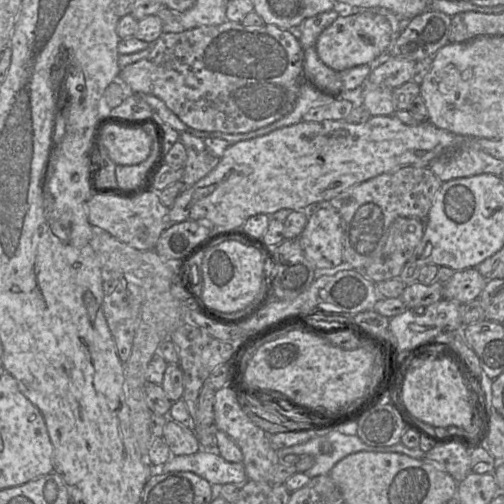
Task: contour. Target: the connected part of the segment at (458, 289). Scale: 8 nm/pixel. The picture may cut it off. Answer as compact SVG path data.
M477 268L455 271L453 276L443 283L442 299L468 303L480 295L486 283L487 280Z

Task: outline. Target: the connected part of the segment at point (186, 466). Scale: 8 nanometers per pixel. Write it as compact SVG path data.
M203 449L191 455L172 455L162 467L153 467L152 475L175 471L193 472L213 487L225 484L243 485L247 481L242 463L228 462L219 454Z

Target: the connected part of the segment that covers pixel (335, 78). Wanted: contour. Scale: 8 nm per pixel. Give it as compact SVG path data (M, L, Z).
M315 47L304 50L303 80L330 96L338 96L343 92L339 71L326 66L318 57Z

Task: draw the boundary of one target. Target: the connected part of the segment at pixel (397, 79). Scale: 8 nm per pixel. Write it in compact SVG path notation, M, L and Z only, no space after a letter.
M390 57L371 71L367 82L396 89L412 80L416 63L404 58Z

